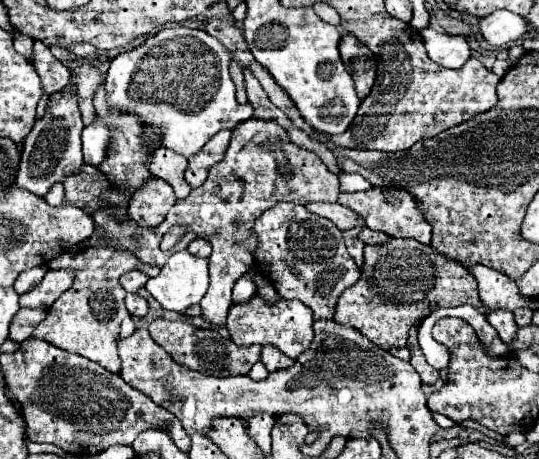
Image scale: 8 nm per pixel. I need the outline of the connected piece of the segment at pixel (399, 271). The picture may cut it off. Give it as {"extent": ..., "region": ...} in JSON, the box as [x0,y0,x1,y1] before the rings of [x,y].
{"extent":[334,238,490,350],"region":[[[390,238],[388,244],[382,246],[364,246],[364,266],[362,266],[362,276],[360,280],[346,290],[336,306],[334,320],[344,326],[352,326],[360,330],[368,340],[378,344],[384,350],[390,350],[392,346],[406,346],[408,330],[418,322],[420,314],[426,312],[430,306],[440,306],[440,308],[450,308],[450,306],[460,306],[460,304],[470,304],[474,308],[484,310],[486,314],[490,312],[484,308],[478,288],[476,288],[476,278],[458,262],[444,258],[438,254],[432,246],[422,246],[412,238]]]}

